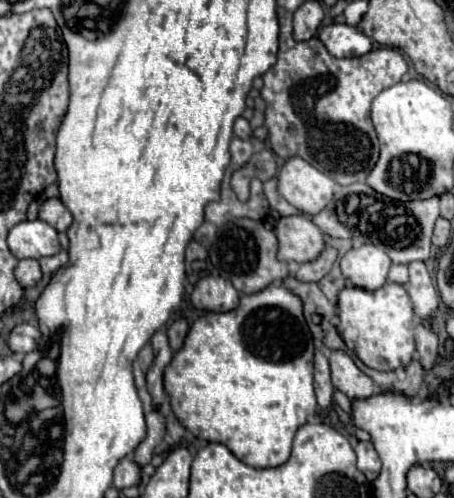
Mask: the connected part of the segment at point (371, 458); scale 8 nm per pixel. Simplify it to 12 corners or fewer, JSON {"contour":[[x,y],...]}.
{"contour":[[359,442],[357,468],[375,480],[381,462],[373,444]]}

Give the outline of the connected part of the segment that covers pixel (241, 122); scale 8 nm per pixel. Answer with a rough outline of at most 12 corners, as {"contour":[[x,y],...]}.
{"contour":[[243,116],[235,120],[233,134],[237,138],[251,138],[249,122]]}

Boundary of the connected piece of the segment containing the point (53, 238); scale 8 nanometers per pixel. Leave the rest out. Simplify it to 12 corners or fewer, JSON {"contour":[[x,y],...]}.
{"contour":[[43,220],[9,230],[9,250],[21,258],[59,254],[57,230]]}

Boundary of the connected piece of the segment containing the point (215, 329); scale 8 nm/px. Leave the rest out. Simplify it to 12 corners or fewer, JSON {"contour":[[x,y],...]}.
{"contour":[[281,284],[195,320],[173,414],[253,468],[317,414],[313,338]]}

